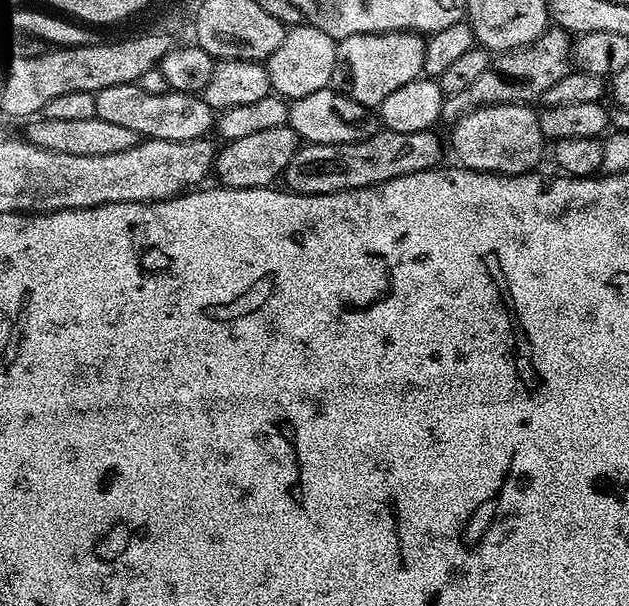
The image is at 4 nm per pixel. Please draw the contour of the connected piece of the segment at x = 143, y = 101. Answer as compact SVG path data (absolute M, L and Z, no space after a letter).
M136 83L131 85L115 85L106 87L96 94L96 116L107 122L113 122L118 126L125 126L129 130L136 131L142 139L170 139L171 141L193 141L199 137L207 138L208 132L213 132L218 120L217 110L211 109L203 96L194 93L168 92L164 95L150 95L142 91Z

